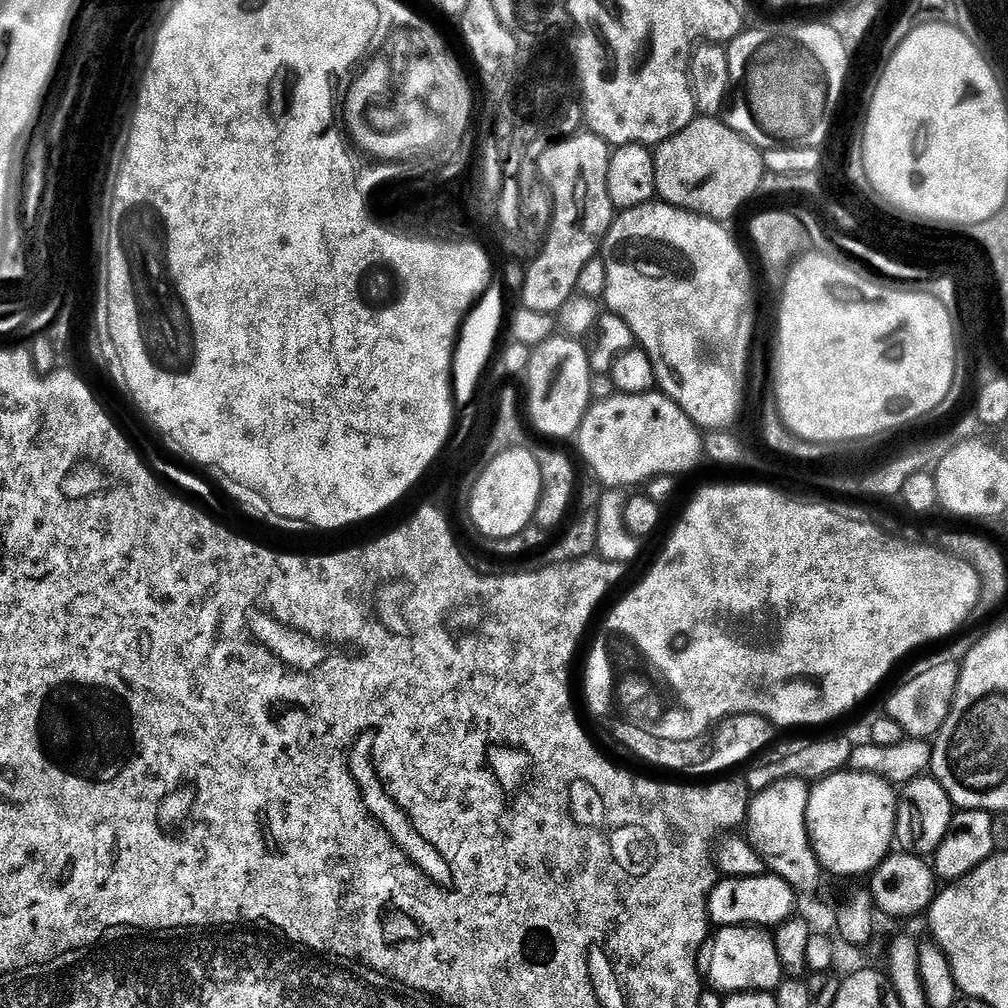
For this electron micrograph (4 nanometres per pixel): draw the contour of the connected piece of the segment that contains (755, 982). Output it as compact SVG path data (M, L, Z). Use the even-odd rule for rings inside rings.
M735 924L729 928L721 927L720 932L711 937L706 964L706 980L723 994L733 992L771 992L775 993L786 973L782 962L778 962L776 937L771 931L760 926Z

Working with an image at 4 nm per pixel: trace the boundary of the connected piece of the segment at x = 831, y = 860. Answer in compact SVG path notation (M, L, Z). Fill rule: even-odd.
M845 770L835 772L832 776L819 781L808 793L808 805L806 806L806 822L808 823L808 837L812 840L812 849L816 851L816 856L820 860L820 867L825 873L833 872L836 876L864 876L876 871L876 867L882 863L886 857L893 851L896 838L896 801L898 792L888 781L878 778L874 774L857 772L855 770Z

